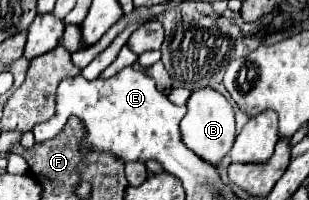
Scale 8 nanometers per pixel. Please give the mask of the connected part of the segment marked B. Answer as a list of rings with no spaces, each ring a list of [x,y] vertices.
[[[201,88],[195,90],[187,102],[187,114],[181,120],[181,138],[183,144],[197,154],[201,160],[219,166],[219,162],[225,158],[225,154],[231,150],[235,142],[235,118],[233,118],[233,108],[229,106],[227,98],[219,94],[213,88]]]

